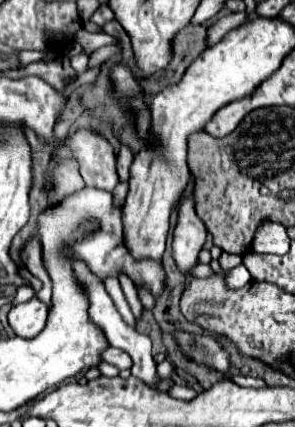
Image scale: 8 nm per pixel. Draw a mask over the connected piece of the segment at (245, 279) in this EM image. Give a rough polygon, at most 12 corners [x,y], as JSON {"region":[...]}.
{"region":[[243,264],[227,270],[229,290],[247,286],[253,278]]}

